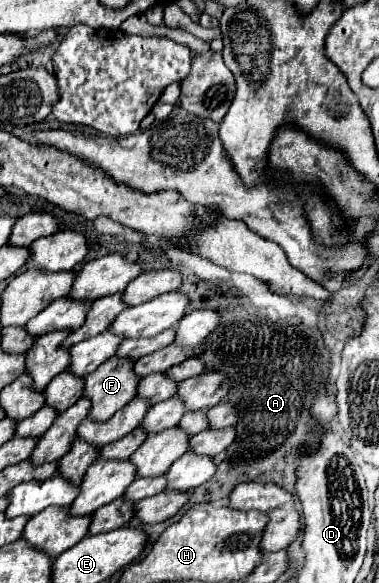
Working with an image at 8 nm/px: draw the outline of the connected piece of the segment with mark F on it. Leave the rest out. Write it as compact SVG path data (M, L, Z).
M109 358L83 380L83 398L91 400L89 420L105 422L135 398L139 378L131 374L133 360Z

